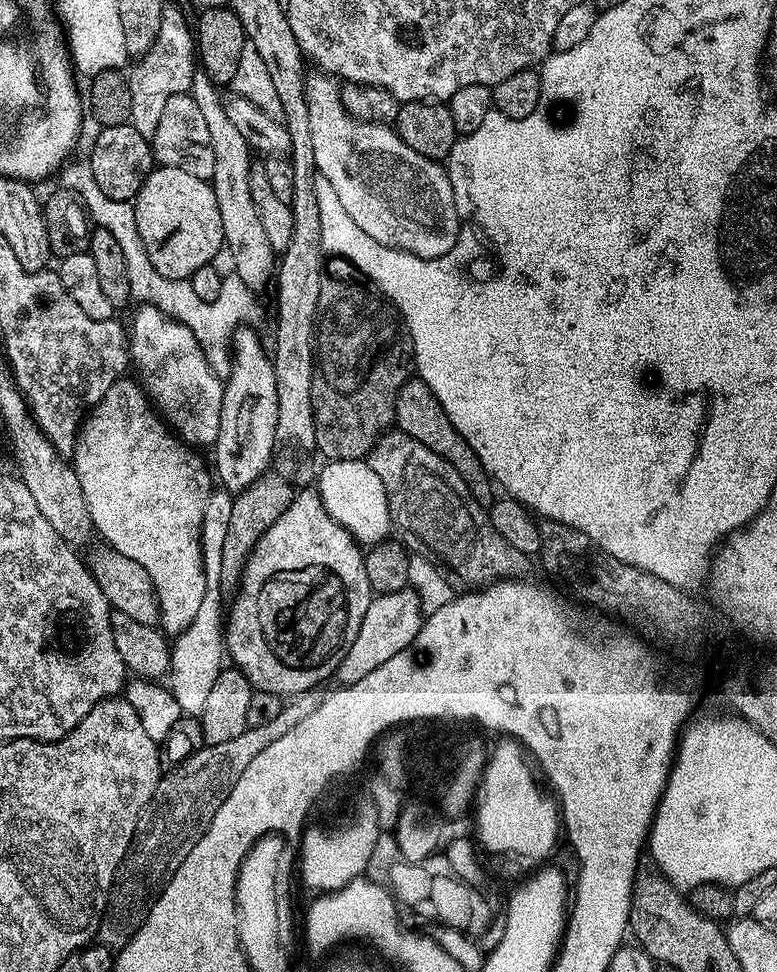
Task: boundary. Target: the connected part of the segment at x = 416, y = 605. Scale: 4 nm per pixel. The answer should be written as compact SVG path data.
M410 587L403 588L402 591L394 591L393 594L378 594L373 597L359 626L358 635L350 646L350 652L339 664L337 681L344 686L361 681L370 674L370 671L382 666L387 659L394 658L399 650L404 650L417 637L423 621L424 611L420 598Z

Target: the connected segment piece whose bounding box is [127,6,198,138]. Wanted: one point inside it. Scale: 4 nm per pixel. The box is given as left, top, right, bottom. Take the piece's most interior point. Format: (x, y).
(167, 70)

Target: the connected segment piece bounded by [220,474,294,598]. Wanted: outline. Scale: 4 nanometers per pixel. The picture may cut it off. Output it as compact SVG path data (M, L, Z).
M280 474L259 476L246 490L235 495L230 510L230 527L226 529L226 546L222 546L222 578L220 579L220 595L224 598L235 597L240 587L240 579L244 573L246 562L262 534L282 518L286 506L290 506L294 495L293 481Z

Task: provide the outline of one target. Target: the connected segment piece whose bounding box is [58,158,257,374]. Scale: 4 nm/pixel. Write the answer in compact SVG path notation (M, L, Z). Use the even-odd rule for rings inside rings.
M73 159L65 163L59 169L59 187L64 190L71 190L80 197L84 211L88 214L88 219L93 225L102 230L110 230L114 234L114 239L118 241L118 246L122 254L126 254L126 278L130 278L130 290L132 300L153 304L158 310L162 310L166 315L173 316L178 322L182 322L198 338L198 346L206 354L206 362L218 374L223 373L230 364L230 345L232 336L235 335L238 322L252 322L256 316L256 296L257 293L251 288L247 288L235 274L225 275L222 294L214 302L202 302L202 298L197 298L190 290L188 280L171 280L162 278L154 266L150 266L150 258L146 258L146 246L142 246L142 238L138 234L136 225L136 209L127 200L110 198L102 189L98 187L98 182L94 182L94 170L90 170L87 159Z

